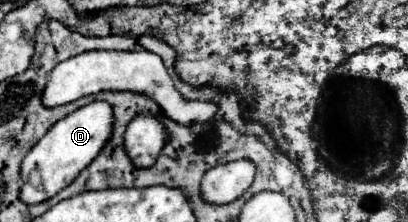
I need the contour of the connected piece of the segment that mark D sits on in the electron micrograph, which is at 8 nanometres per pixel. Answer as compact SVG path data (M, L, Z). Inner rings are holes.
M91 102L73 114L65 116L57 124L49 128L49 132L27 152L27 156L21 162L21 178L25 180L19 192L21 202L25 204L39 204L47 198L55 196L59 190L69 186L83 168L87 168L93 158L101 152L105 142L111 136L111 124L113 124L113 112L107 102ZM37 172L41 182L39 186L33 186L27 178L29 174Z

